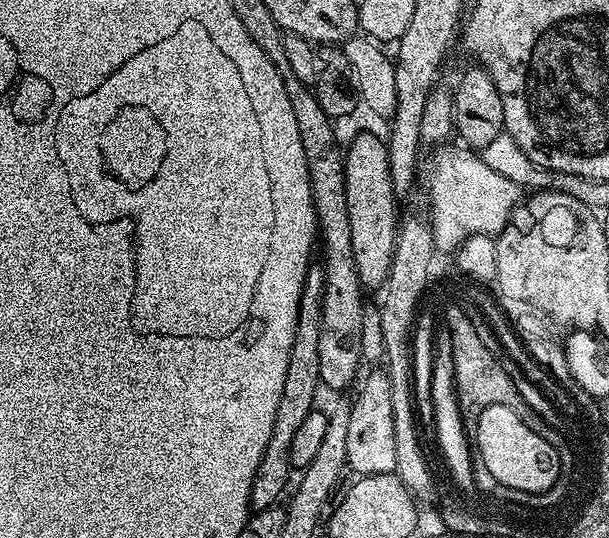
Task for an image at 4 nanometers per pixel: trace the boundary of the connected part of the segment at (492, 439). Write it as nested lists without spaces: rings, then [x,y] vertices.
[[[488,406],[488,410],[484,410],[484,414],[480,414],[476,435],[478,435],[477,451],[479,448],[478,452],[484,460],[484,464],[488,466],[489,471],[498,476],[498,479],[502,479],[508,484],[514,484],[518,490],[524,491],[545,489],[551,481],[554,481],[554,475],[557,472],[554,452],[550,451],[550,447],[546,447],[546,444],[543,444],[544,438],[540,438],[535,431],[528,430],[526,423],[508,406]]]

